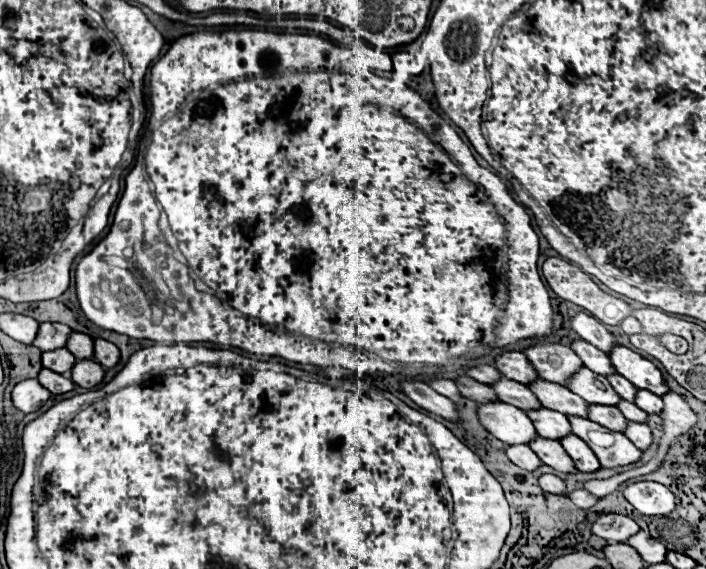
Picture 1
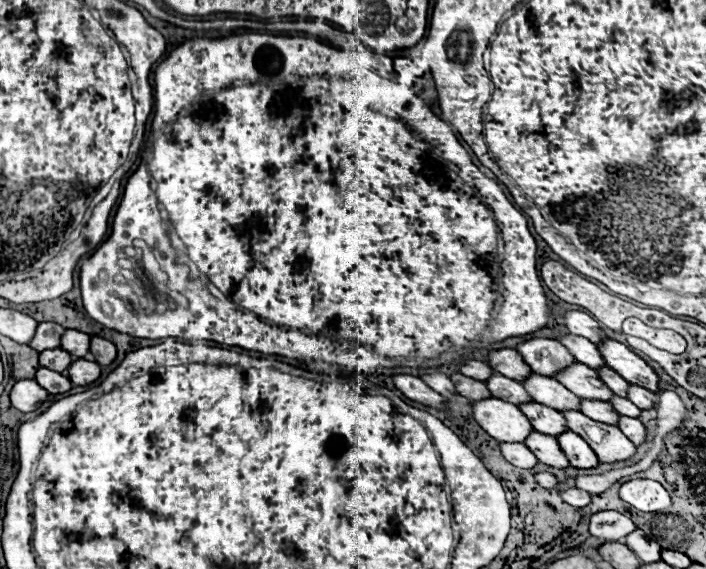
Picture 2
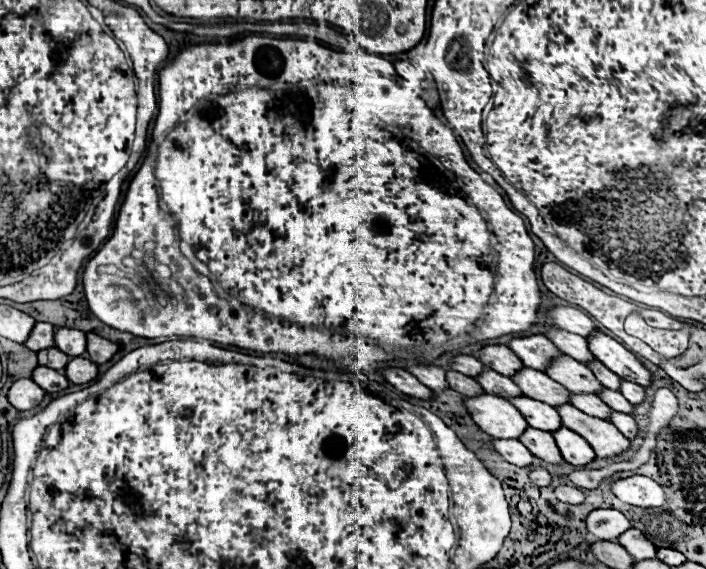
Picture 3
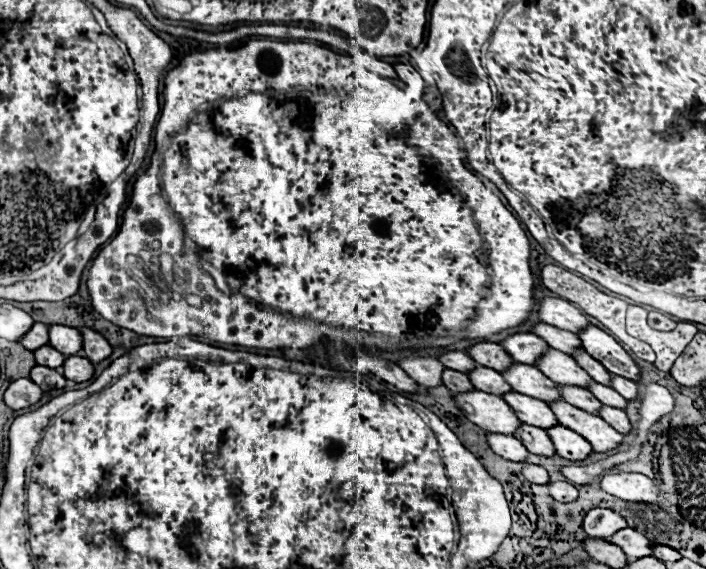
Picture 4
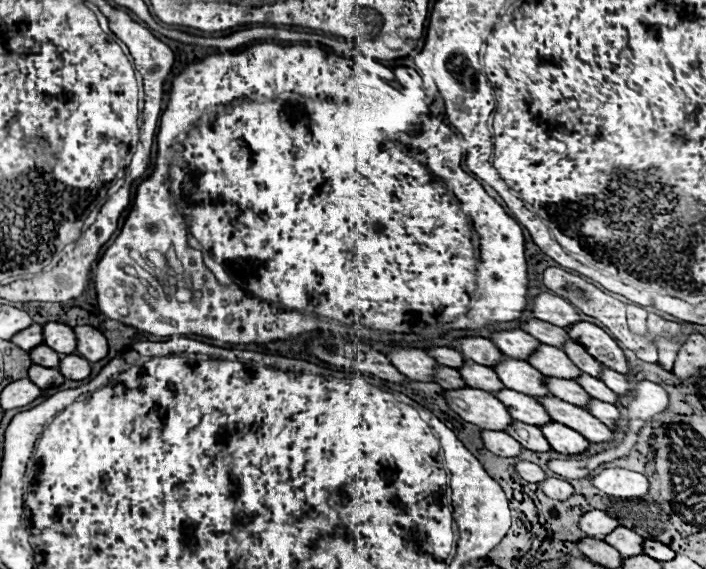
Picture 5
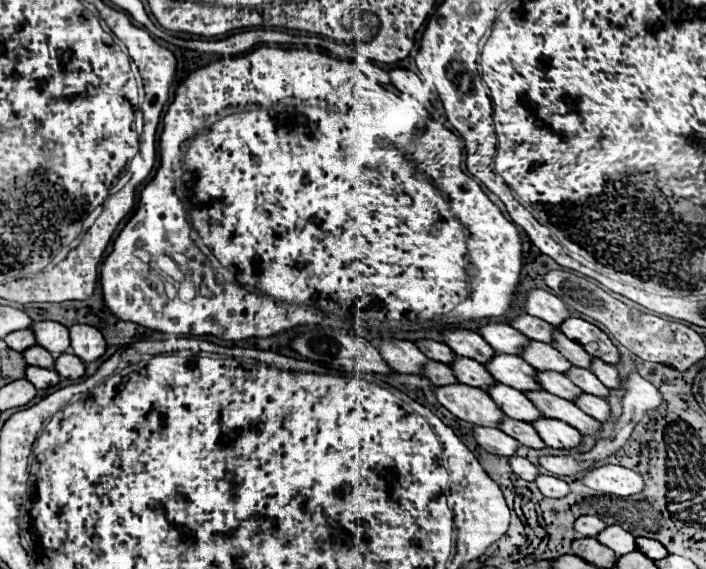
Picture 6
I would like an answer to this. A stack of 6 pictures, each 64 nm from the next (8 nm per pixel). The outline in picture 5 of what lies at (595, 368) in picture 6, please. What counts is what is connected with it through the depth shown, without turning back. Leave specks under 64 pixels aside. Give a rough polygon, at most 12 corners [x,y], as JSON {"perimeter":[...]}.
{"perimeter":[[602,370],[602,382],[616,394],[632,390],[626,376],[614,370]]}

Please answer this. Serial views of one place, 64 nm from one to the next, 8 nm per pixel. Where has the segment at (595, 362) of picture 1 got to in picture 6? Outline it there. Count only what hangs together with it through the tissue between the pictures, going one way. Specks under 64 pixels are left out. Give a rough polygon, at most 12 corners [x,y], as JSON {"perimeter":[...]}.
{"perimeter":[[528,314],[512,320],[516,330],[550,344],[554,328]]}

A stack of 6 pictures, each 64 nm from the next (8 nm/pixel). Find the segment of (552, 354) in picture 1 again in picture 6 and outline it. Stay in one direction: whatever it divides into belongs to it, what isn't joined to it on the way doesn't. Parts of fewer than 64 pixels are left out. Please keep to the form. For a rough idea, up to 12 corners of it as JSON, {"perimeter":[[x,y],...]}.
{"perimeter":[[490,322],[480,334],[496,352],[516,354],[528,336],[508,324]]}

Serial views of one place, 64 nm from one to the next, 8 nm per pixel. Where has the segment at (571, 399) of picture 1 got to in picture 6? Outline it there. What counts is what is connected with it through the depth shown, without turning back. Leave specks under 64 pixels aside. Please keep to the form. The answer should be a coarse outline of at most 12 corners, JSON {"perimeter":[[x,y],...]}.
{"perimeter":[[496,354],[488,372],[516,390],[542,390],[536,368],[520,356]]}

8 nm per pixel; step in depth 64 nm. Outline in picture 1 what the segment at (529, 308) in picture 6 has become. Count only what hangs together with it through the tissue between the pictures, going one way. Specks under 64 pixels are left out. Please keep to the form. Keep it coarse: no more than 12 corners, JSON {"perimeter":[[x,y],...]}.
{"perimeter":[[576,314],[572,330],[602,352],[616,346],[608,328],[590,314]]}

